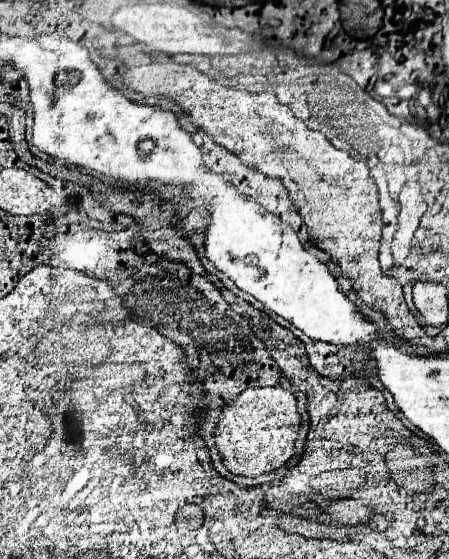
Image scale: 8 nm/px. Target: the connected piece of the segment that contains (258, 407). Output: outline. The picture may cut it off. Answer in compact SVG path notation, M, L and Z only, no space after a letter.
M254 387L246 389L238 399L228 403L222 411L222 419L216 429L216 447L220 451L220 457L226 465L226 469L234 475L244 477L258 477L264 473L270 473L274 469L280 469L288 463L288 459L294 455L294 443L300 433L300 415L296 409L296 395L292 391L286 391L282 387Z

